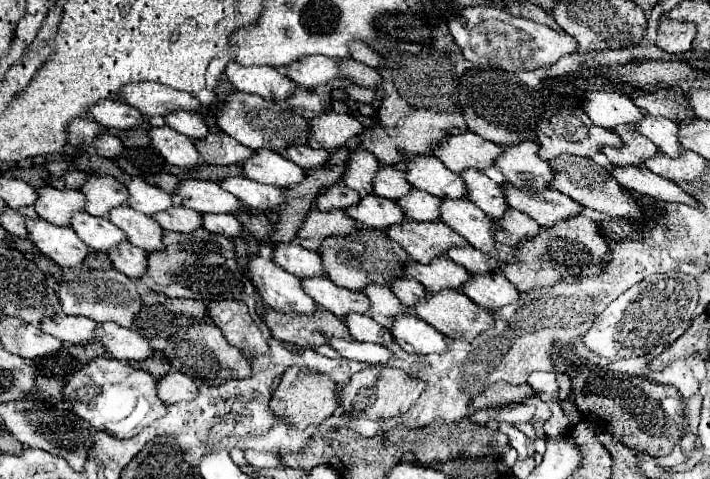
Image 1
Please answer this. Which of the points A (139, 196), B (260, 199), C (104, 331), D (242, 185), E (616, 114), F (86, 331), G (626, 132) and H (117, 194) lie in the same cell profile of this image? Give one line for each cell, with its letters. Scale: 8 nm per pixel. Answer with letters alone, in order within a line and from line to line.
A
B D
C
E
F
G
H

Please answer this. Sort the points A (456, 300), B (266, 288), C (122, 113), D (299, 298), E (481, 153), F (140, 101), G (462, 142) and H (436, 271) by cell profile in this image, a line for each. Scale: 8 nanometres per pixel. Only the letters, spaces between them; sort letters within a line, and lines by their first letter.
A
B D
C
E G
F
H

